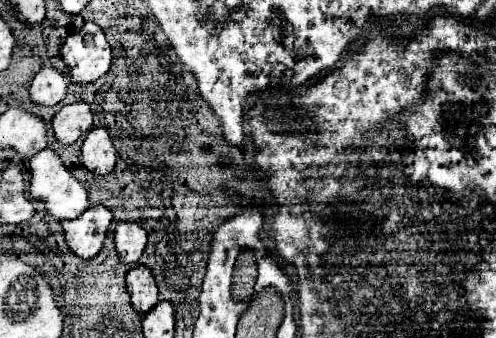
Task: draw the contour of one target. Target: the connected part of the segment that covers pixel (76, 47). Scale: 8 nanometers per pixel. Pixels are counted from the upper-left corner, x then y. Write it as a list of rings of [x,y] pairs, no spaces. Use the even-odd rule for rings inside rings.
[[[85,22],[81,30],[71,32],[63,42],[59,56],[63,58],[73,84],[95,82],[107,74],[113,58],[111,46],[95,22]]]

